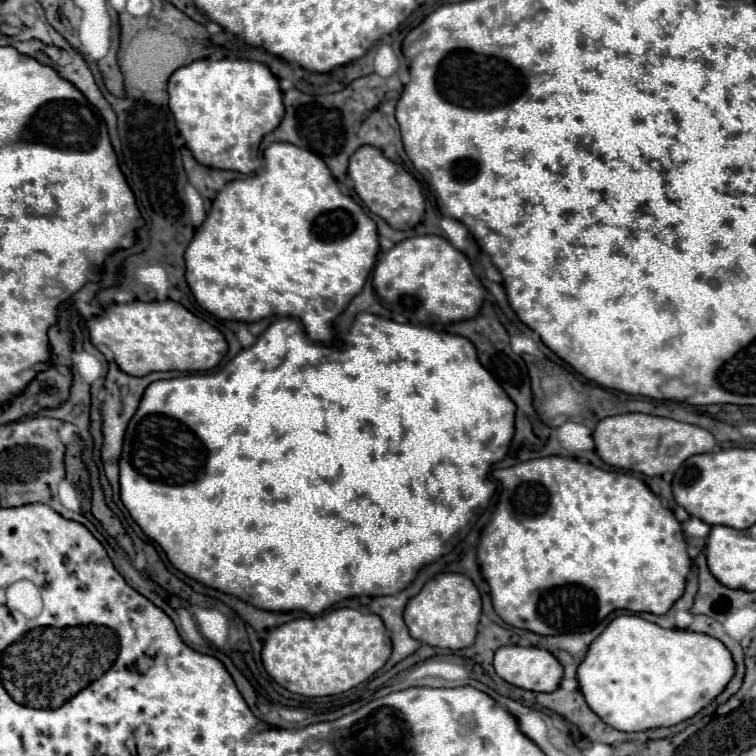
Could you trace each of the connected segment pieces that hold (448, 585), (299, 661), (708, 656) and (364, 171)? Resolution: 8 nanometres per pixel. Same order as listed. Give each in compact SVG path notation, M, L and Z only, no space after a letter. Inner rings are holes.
M437 574L431 578L423 590L409 600L405 608L405 624L409 634L423 644L461 650L475 642L477 626L481 618L481 596L471 578L463 574Z
M335 608L313 618L297 618L271 628L263 644L263 666L289 692L301 696L333 696L373 676L391 656L391 640L377 614Z
M621 614L599 634L585 660L577 668L579 690L583 692L589 708L609 726L621 732L645 732L653 728L669 728L699 714L713 704L727 688L735 674L735 662L723 642L707 634L689 630L665 630L639 616Z
M361 146L349 160L349 176L355 182L355 190L365 206L385 218L391 228L397 230L413 230L425 212L425 200L417 180L399 164L393 164L389 158L383 156L381 150L373 146Z

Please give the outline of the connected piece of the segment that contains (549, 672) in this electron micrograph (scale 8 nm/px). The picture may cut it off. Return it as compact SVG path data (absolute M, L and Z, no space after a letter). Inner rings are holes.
M503 646L495 652L495 672L513 686L533 692L557 690L563 678L559 660L543 648Z

